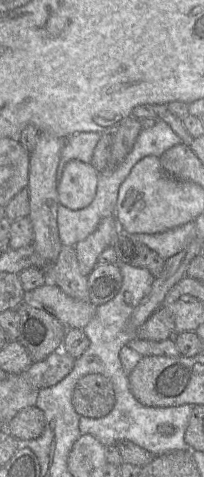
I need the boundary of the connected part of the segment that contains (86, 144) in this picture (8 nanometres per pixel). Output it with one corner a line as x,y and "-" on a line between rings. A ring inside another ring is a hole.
81,132
66,138
57,168
57,184
61,180
65,165
71,160
79,160
84,163
91,163
94,149
101,136
101,134
96,132

